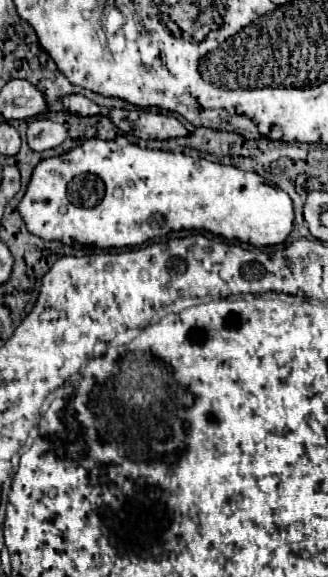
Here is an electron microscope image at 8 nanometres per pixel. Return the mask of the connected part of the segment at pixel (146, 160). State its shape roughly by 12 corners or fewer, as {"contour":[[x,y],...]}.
{"contour":[[115,140],[41,160],[31,234],[109,250],[177,230],[283,244],[255,172]]}

